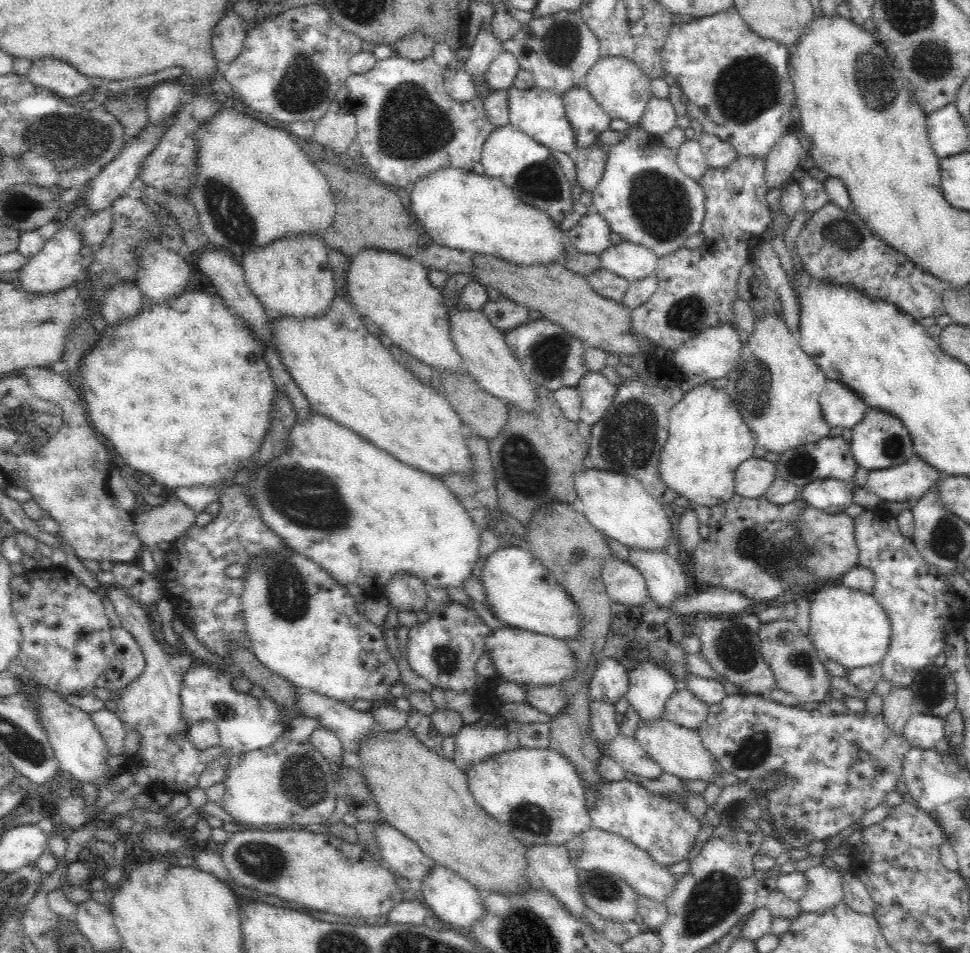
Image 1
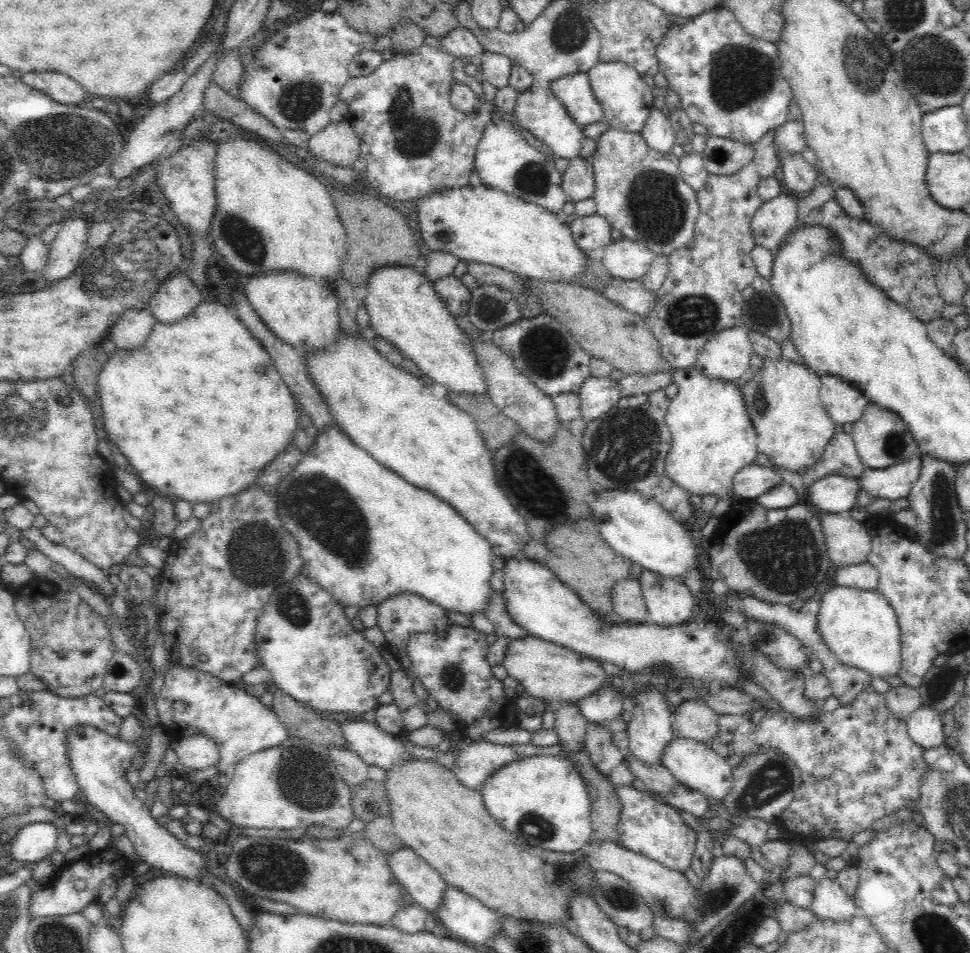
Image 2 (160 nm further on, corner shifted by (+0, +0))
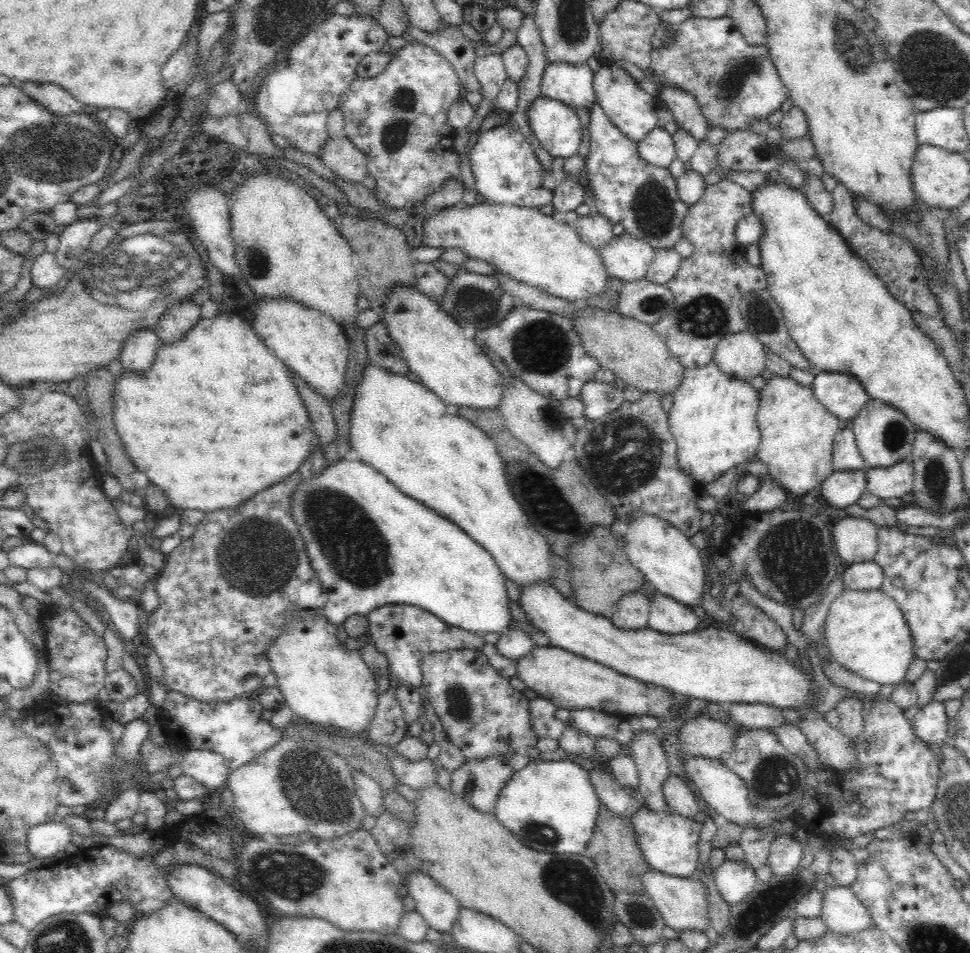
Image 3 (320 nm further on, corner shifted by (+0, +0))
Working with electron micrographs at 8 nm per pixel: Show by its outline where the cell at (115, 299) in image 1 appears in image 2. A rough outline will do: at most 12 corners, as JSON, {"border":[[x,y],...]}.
{"border":[[128,309],[109,330],[116,349],[145,345],[150,310]]}

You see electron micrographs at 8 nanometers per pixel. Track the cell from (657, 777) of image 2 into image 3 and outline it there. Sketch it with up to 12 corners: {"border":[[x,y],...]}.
{"border":[[674,774],[663,784],[669,811],[687,819],[700,807],[685,779]]}

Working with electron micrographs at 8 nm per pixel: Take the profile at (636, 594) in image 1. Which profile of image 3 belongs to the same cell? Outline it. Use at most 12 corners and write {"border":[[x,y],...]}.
{"border":[[621,596],[610,620],[619,630],[646,630],[649,599]]}

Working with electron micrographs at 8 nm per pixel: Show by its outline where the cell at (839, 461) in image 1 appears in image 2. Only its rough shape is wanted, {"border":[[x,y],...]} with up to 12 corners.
{"border":[[835,432],[801,475],[805,488],[828,474],[859,478],[866,468],[851,433]]}

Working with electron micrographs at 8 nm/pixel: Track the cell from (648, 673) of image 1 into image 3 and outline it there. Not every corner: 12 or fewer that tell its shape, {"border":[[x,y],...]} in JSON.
{"border":[[649,731],[631,742],[639,792],[650,813],[668,813],[669,763]]}

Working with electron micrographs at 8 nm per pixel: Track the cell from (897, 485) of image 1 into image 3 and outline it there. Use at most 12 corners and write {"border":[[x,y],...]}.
{"border":[[910,460],[866,468],[867,491],[882,500],[913,492]]}

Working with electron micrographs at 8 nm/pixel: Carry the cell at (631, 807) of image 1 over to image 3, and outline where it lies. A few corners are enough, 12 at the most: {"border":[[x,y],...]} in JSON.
{"border":[[640,806],[631,821],[651,868],[688,878],[700,823]]}

